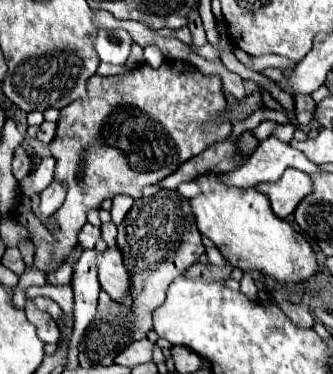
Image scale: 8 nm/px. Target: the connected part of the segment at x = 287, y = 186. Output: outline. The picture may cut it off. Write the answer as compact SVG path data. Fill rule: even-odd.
M287 169L279 181L261 183L261 185L257 185L257 189L269 197L273 213L277 217L285 219L287 215L291 215L297 209L297 205L309 193L313 193L313 181L309 179L309 175L305 175L297 169Z

